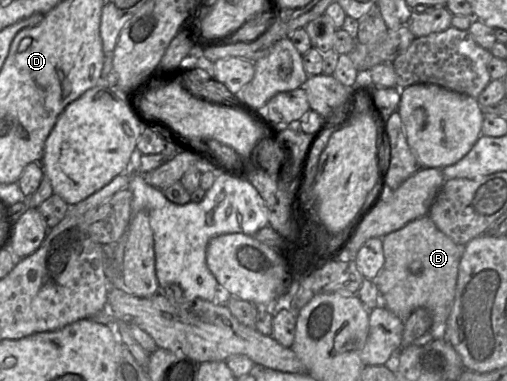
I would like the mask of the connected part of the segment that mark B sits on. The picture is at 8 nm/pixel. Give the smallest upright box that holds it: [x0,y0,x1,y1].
[371,215,464,337]

